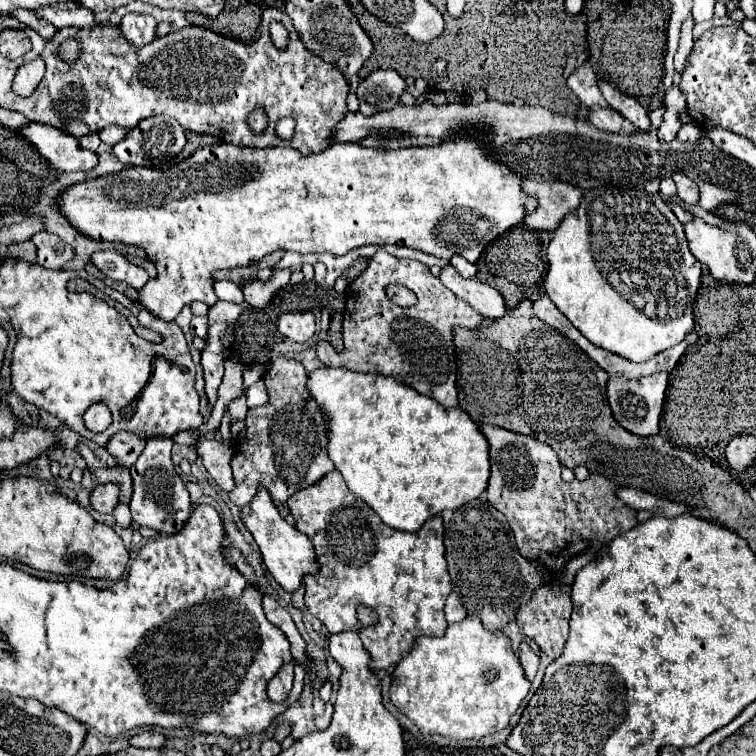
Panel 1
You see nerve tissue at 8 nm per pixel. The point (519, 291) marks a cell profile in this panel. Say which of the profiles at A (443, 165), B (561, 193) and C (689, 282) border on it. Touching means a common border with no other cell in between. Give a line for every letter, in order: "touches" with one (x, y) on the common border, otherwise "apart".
A: touches (496, 238)
B: touches (536, 230)
C: touches (547, 264)

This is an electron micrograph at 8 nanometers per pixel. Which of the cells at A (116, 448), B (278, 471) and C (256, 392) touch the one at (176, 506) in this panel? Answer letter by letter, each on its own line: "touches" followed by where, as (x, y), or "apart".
A: touches (141, 453)
B: apart
C: apart

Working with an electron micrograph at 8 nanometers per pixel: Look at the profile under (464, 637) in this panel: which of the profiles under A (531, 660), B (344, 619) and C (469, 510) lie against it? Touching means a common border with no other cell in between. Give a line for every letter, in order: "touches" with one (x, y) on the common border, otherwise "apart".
A: touches (522, 668)
B: touches (416, 638)
C: touches (483, 623)

